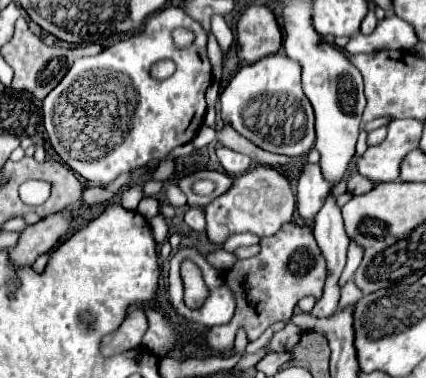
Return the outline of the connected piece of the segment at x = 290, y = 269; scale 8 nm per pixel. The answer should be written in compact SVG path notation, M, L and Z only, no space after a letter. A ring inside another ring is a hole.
M292 222L284 224L280 228L280 232L276 232L276 236L268 236L264 240L260 240L260 254L248 260L238 260L234 264L234 268L224 276L224 278L246 278L242 288L234 288L236 290L236 302L238 302L238 310L234 314L234 318L230 320L228 326L214 326L208 332L208 346L218 354L226 355L232 346L234 346L234 336L238 326L244 326L248 332L248 340L256 340L270 324L274 322L284 321L286 328L278 334L274 334L274 338L270 340L270 348L272 352L288 352L292 350L292 346L296 344L296 340L302 334L300 328L291 323L291 318L296 308L296 302L300 298L306 296L314 296L316 300L320 300L322 292L324 292L324 282L328 276L328 268L326 268L326 260L314 240L314 232L310 226L296 226Z

